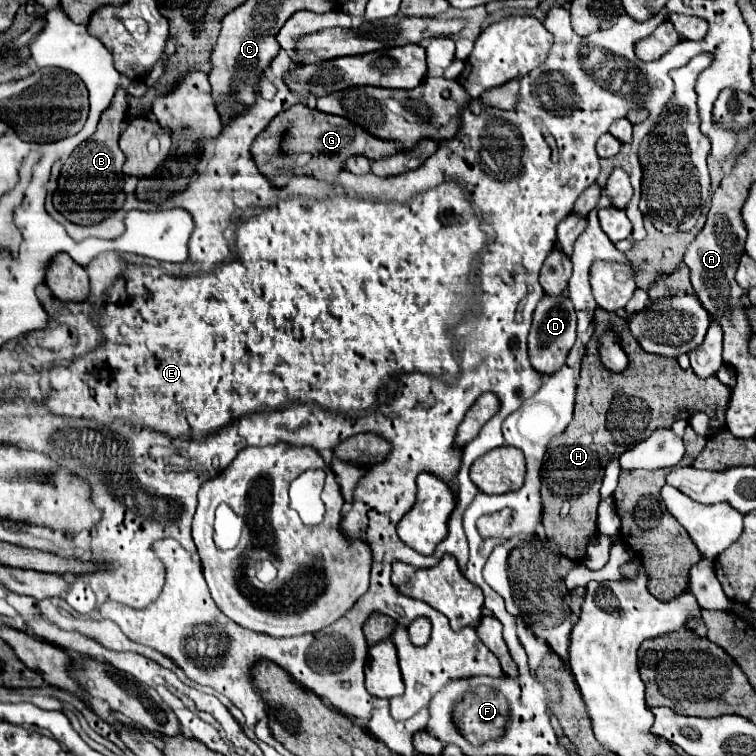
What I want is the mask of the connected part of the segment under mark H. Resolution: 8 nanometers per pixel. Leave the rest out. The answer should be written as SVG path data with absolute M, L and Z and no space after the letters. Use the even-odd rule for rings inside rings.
M596 308L594 312L594 336L590 338L590 342L586 344L584 350L584 358L580 364L580 378L576 382L576 408L574 408L574 420L568 424L568 428L556 436L546 450L544 456L544 464L542 464L542 488L540 488L540 498L542 498L542 524L546 528L546 536L548 540L556 542L560 546L560 550L566 554L566 558L572 558L574 562L582 562L584 560L584 548L588 544L588 538L592 538L592 534L596 534L596 508L600 504L600 478L604 474L604 466L606 462L610 462L612 458L618 458L624 450L630 450L632 446L636 446L636 442L642 442L644 438L648 438L648 434L652 434L652 430L656 428L670 428L676 420L684 418L692 418L692 414L696 412L704 412L712 418L712 434L724 428L724 406L728 404L728 394L730 390L718 382L716 376L702 380L696 378L696 374L692 370L682 370L678 366L676 360L672 358L662 358L662 356L654 356L648 354L640 348L640 344L632 338L630 328L626 324L624 318L620 318L618 314L608 314L606 310ZM610 328L616 328L618 336L620 336L620 346L624 348L624 352L628 354L628 368L618 372L610 372L608 368L602 366L600 356L598 356L598 348L596 342L598 338Z

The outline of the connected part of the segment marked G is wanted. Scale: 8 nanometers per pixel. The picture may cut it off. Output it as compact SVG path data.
M304 104L292 106L292 110L284 110L278 114L268 128L264 128L258 138L250 146L250 154L260 170L272 186L284 188L288 178L292 176L314 176L324 182L334 182L336 176L346 168L346 160L350 156L366 156L368 160L390 158L400 150L394 142L384 142L372 138L368 132L360 130L346 118L324 114L320 110L310 110Z

